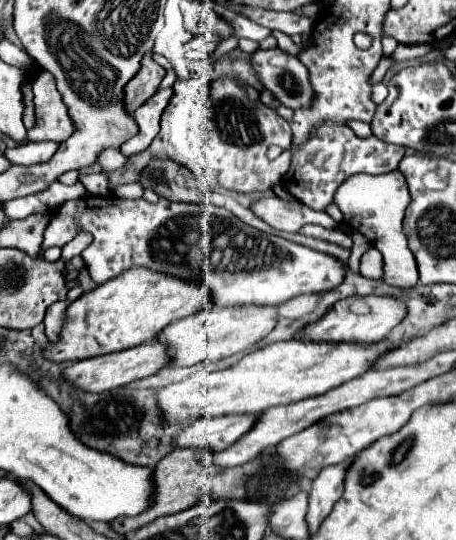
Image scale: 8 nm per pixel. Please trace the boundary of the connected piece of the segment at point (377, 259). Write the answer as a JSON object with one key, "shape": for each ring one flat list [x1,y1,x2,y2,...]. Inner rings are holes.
{"shape":[[369,248,361,256,361,274,365,278,383,278,383,256,377,248]]}

